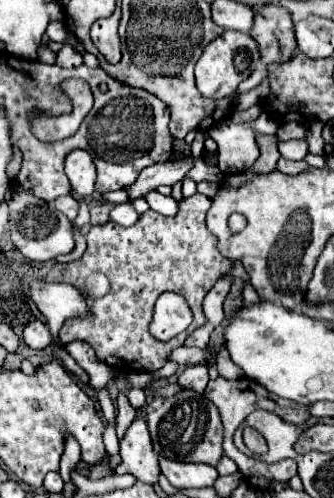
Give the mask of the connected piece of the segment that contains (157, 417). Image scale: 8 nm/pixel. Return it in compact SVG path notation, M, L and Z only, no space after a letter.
M183 388L175 396L155 396L147 404L147 424L157 456L165 456L177 462L201 462L209 460L217 466L223 458L223 424L217 406L207 400L205 394Z

